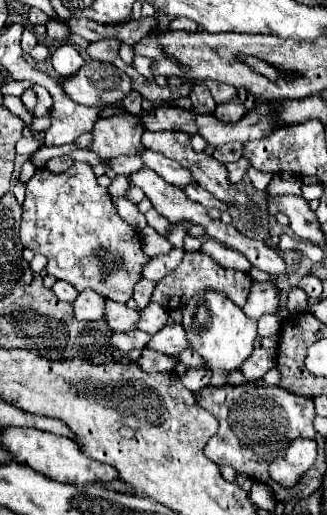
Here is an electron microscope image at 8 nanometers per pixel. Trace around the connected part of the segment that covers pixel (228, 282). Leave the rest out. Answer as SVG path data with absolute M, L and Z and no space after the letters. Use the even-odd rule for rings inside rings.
M201 251L195 253L185 253L183 261L179 263L179 267L158 282L155 291L151 296L152 302L157 302L167 310L177 309L183 306L195 294L195 291L201 289L217 289L221 293L225 293L237 307L245 305L245 297L249 293L251 287L251 277L247 273L241 271L231 271L231 269L223 269L221 265L217 265L211 257L207 257Z

